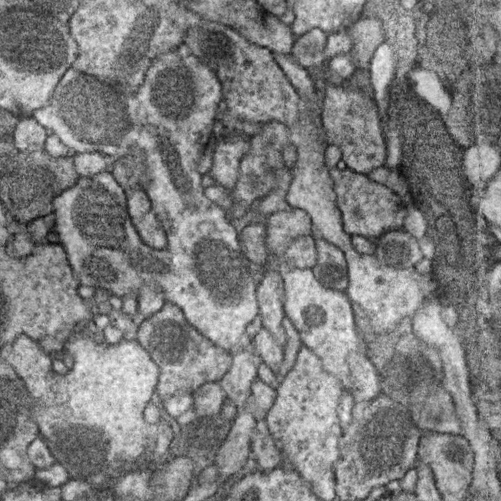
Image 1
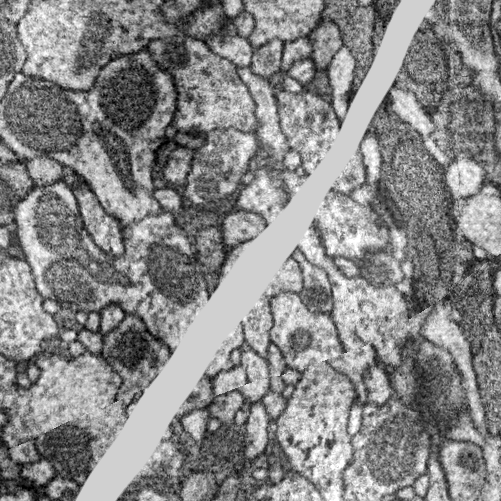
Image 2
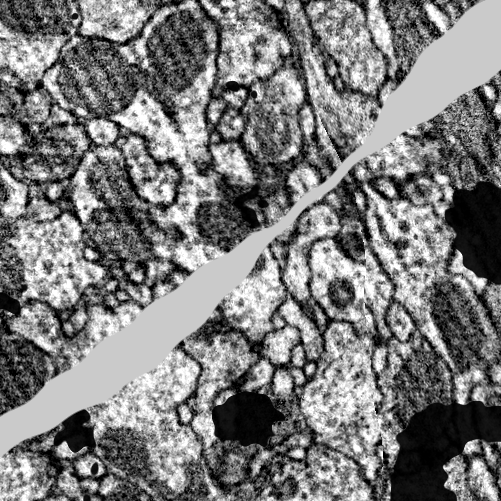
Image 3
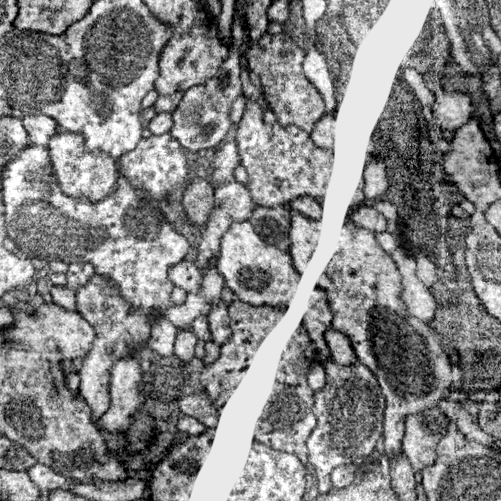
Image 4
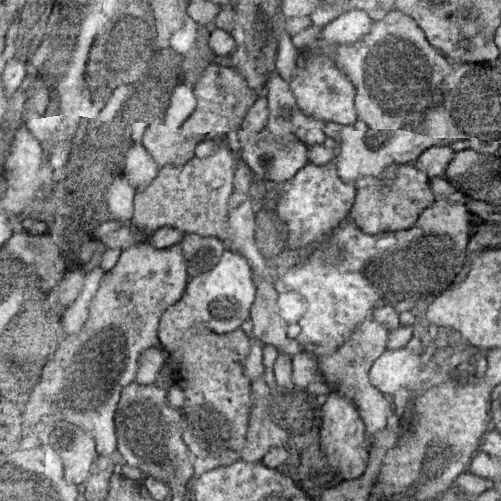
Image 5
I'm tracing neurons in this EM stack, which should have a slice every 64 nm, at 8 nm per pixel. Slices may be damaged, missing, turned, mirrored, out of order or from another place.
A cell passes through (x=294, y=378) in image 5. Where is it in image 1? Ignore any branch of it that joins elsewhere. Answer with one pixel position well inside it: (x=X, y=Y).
(x=209, y=400)

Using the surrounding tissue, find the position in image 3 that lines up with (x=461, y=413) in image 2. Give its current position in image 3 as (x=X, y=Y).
(x=480, y=347)

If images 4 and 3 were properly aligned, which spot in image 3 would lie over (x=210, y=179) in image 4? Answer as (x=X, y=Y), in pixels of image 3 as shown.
(x=292, y=190)

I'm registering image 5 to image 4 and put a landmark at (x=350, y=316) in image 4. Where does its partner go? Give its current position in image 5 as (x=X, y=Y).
(x=142, y=335)

